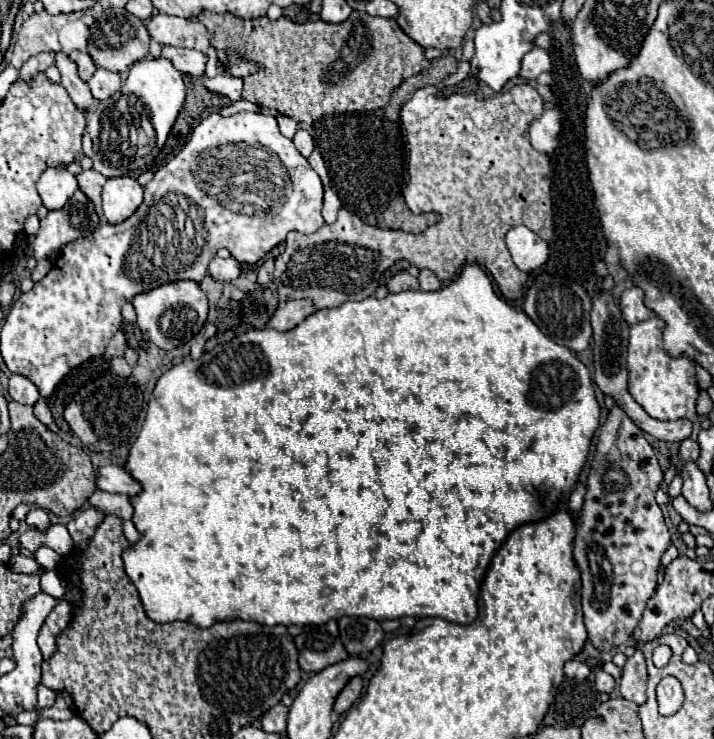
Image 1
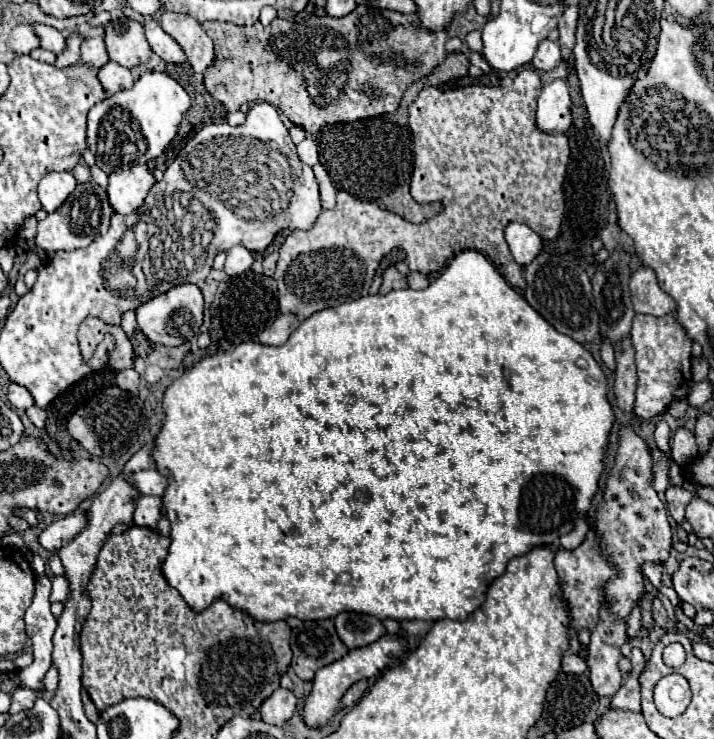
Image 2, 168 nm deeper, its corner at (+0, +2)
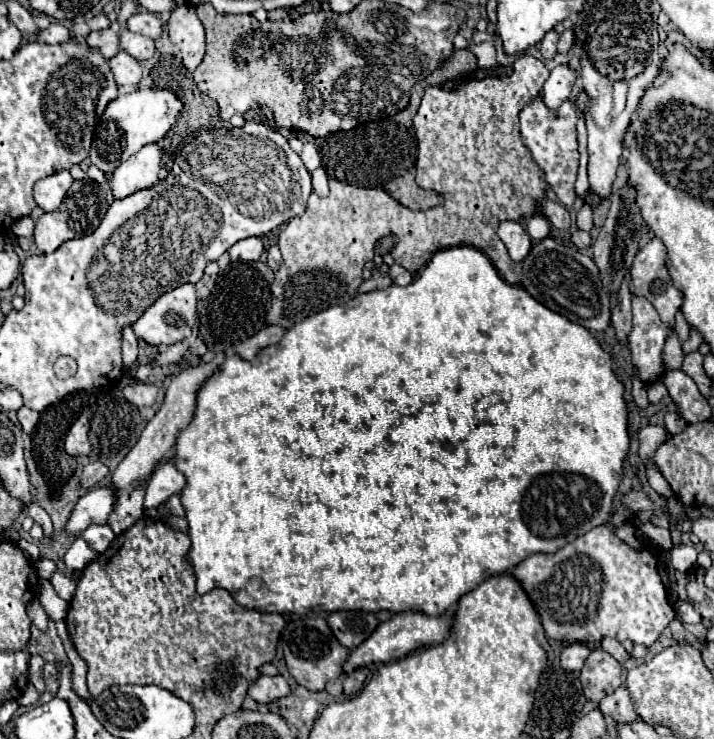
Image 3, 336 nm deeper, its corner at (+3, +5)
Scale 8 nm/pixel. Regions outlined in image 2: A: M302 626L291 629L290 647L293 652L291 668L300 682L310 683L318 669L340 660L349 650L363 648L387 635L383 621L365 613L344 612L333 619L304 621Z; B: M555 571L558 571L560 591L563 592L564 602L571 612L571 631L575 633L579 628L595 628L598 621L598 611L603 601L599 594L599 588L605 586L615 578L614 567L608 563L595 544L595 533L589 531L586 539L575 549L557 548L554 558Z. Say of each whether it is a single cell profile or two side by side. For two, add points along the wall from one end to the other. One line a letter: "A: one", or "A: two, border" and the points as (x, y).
A: two, border (333, 619), (337, 636), (349, 649)
B: one

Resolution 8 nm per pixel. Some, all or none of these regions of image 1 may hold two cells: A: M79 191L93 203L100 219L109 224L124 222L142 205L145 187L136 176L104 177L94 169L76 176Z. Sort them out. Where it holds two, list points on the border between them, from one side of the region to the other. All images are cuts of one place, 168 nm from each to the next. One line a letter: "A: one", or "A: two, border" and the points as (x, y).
A: two, border (107, 177), (100, 195), (103, 217)

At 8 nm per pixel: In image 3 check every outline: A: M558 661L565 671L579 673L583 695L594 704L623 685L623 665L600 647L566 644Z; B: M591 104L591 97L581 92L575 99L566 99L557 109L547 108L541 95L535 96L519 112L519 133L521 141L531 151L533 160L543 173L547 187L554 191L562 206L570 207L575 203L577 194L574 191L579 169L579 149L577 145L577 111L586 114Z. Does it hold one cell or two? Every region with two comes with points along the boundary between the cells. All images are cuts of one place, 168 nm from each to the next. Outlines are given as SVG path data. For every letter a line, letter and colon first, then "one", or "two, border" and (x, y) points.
A: two, border (593, 647), (584, 660), (579, 672)
B: one

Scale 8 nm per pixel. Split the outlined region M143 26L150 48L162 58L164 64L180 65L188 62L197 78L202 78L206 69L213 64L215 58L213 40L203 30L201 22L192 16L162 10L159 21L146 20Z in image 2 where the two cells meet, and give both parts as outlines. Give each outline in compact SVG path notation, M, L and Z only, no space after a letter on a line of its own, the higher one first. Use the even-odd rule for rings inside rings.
M162 10L159 24L183 48L195 77L202 78L214 62L215 49L213 40L203 30L201 22L186 14Z
M146 20L143 26L150 48L162 58L164 64L180 65L188 62L183 48L162 30L158 20Z

